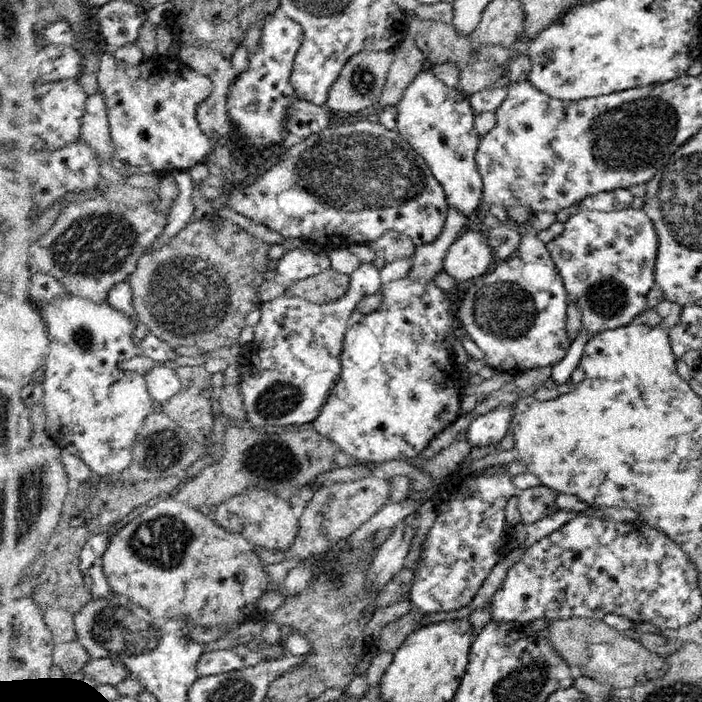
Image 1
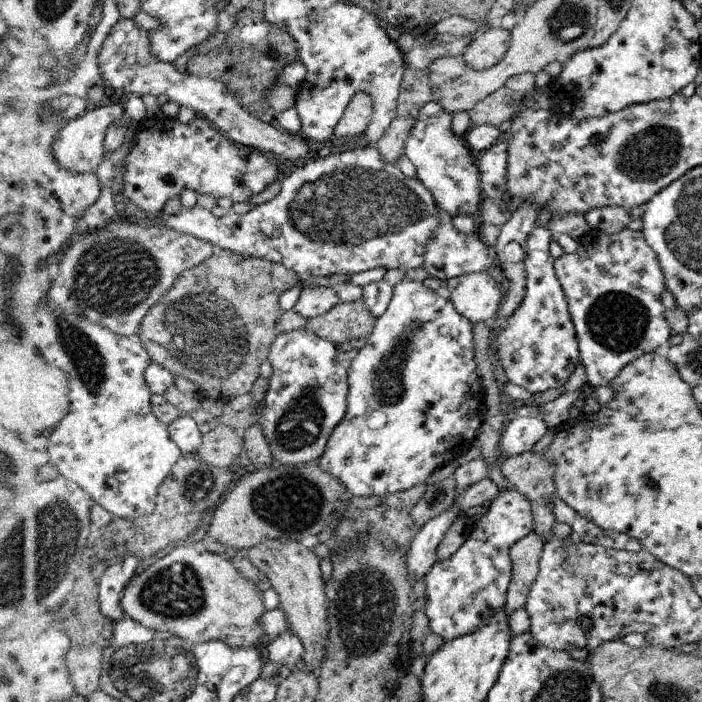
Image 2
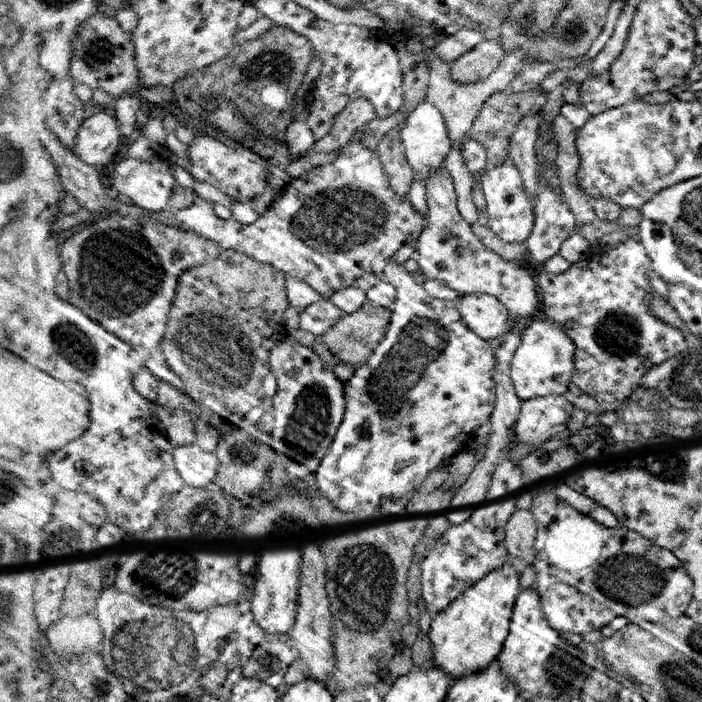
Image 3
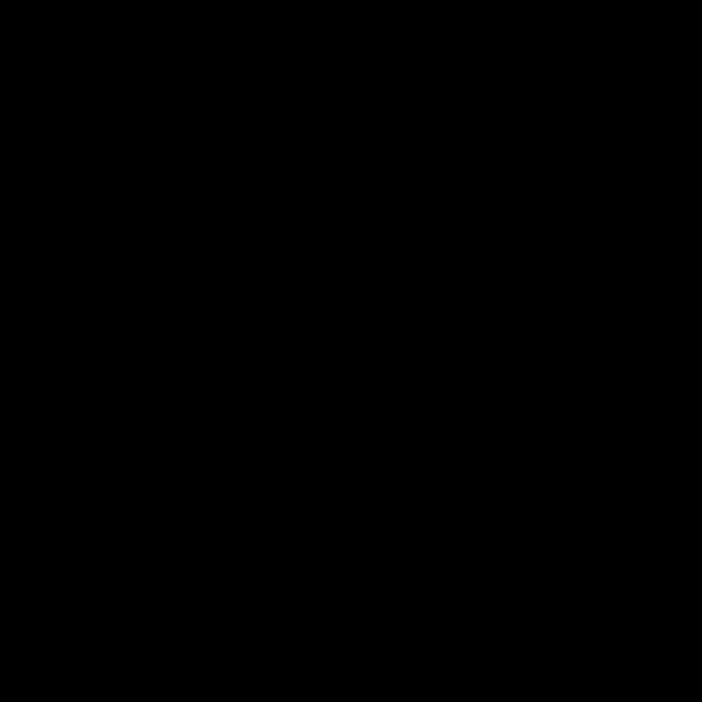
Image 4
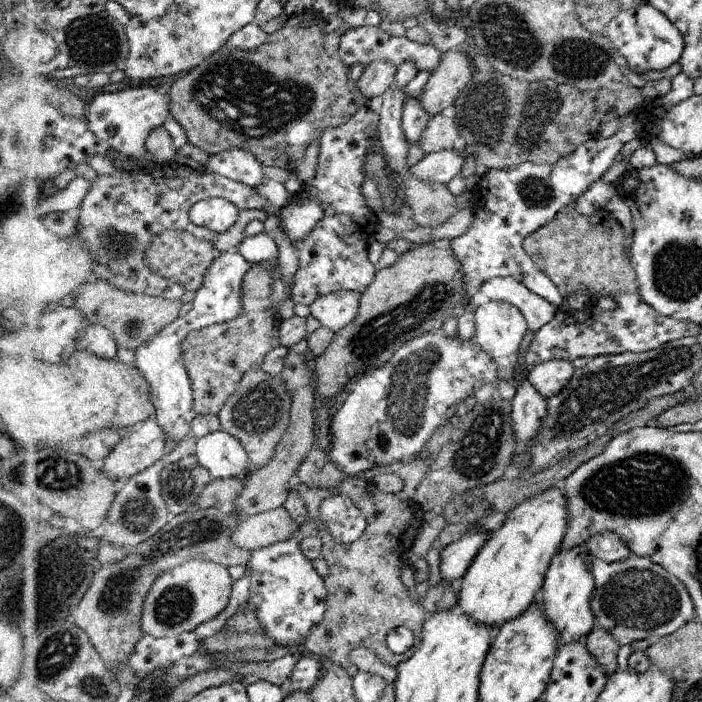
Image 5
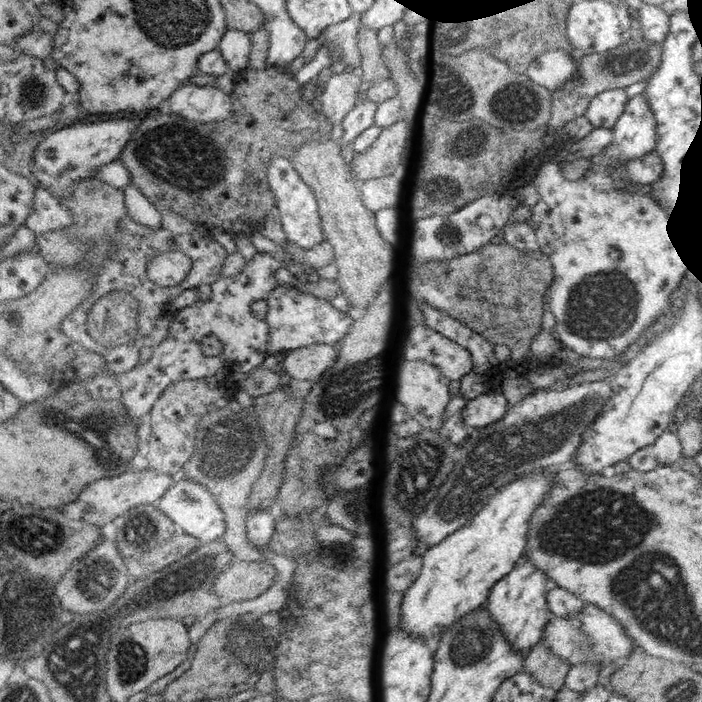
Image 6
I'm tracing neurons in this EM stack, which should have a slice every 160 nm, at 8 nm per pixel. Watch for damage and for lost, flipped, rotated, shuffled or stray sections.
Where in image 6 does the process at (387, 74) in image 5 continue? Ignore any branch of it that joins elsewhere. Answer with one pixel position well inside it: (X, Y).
(341, 93)

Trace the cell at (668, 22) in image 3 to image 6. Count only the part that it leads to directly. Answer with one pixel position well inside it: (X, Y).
(555, 69)

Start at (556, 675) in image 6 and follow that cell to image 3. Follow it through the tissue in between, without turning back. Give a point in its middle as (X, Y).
(601, 687)

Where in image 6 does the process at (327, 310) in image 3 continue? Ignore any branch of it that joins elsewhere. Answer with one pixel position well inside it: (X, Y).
(306, 364)

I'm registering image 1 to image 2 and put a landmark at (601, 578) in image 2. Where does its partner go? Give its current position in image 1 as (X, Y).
(580, 552)

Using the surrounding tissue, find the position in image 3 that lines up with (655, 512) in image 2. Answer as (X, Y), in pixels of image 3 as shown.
(651, 490)

